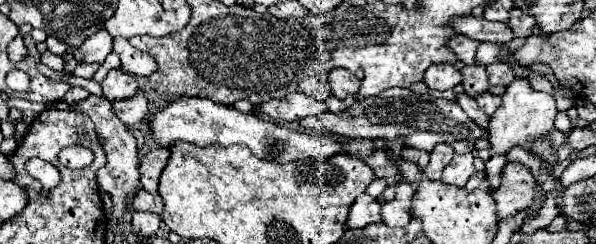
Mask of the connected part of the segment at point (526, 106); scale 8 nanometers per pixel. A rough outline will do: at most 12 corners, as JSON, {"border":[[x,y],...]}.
{"border":[[517,77],[503,93],[481,151],[489,187],[501,181],[505,153],[536,140],[532,155],[552,163],[557,148],[553,95]]}

